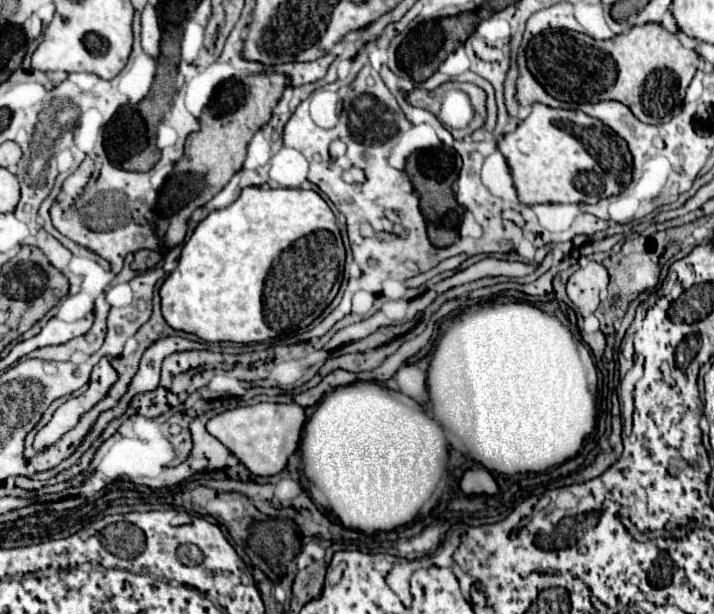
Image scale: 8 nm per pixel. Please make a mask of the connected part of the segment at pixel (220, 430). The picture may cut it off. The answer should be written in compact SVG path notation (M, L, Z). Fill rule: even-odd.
M259 402L213 416L207 422L207 432L215 436L219 442L223 442L229 448L229 452L247 466L251 474L275 476L287 466L289 456L297 450L303 424L305 412L299 404Z

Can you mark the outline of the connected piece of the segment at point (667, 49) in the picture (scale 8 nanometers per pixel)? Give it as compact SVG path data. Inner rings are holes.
M661 24L633 26L627 34L611 40L593 40L573 30L545 30L537 34L527 46L527 68L545 92L567 104L595 104L601 100L615 100L625 104L643 124L669 122L683 104L685 90L697 70L697 52L687 50L675 34L667 32Z

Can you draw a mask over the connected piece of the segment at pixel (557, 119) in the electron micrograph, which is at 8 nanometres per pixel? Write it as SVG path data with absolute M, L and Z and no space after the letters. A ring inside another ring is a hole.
M533 104L531 114L499 140L515 190L523 204L597 204L601 198L619 194L631 182L633 160L627 142L599 120L581 110L549 108Z

